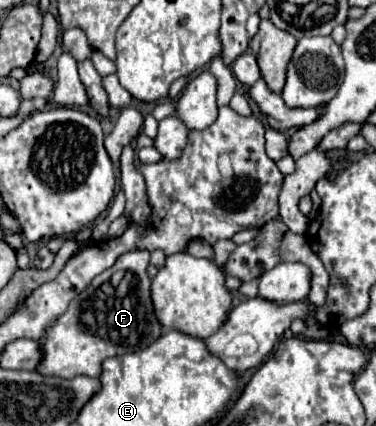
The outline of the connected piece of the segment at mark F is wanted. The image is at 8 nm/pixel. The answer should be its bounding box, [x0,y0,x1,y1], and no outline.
[36,249,162,379]

